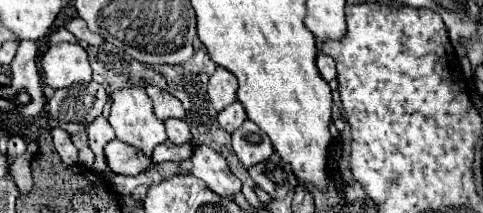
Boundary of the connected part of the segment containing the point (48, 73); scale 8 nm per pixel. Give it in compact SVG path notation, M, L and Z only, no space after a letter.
M54 44L42 58L44 82L50 88L66 88L74 82L88 82L92 70L88 64L88 54L80 44Z

